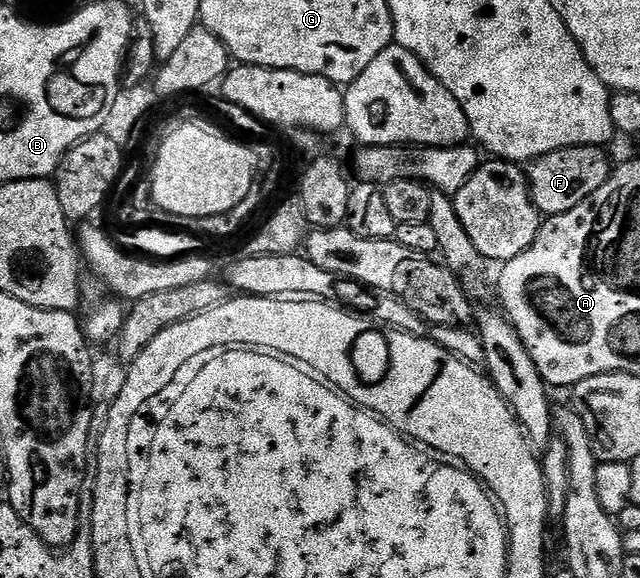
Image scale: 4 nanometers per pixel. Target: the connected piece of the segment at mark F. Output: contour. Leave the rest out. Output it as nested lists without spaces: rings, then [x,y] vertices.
[[[569,146],[548,152],[529,163],[530,199],[539,215],[555,218],[557,214],[572,212],[572,208],[587,202],[610,179],[612,162],[606,159],[606,152],[600,146]]]

